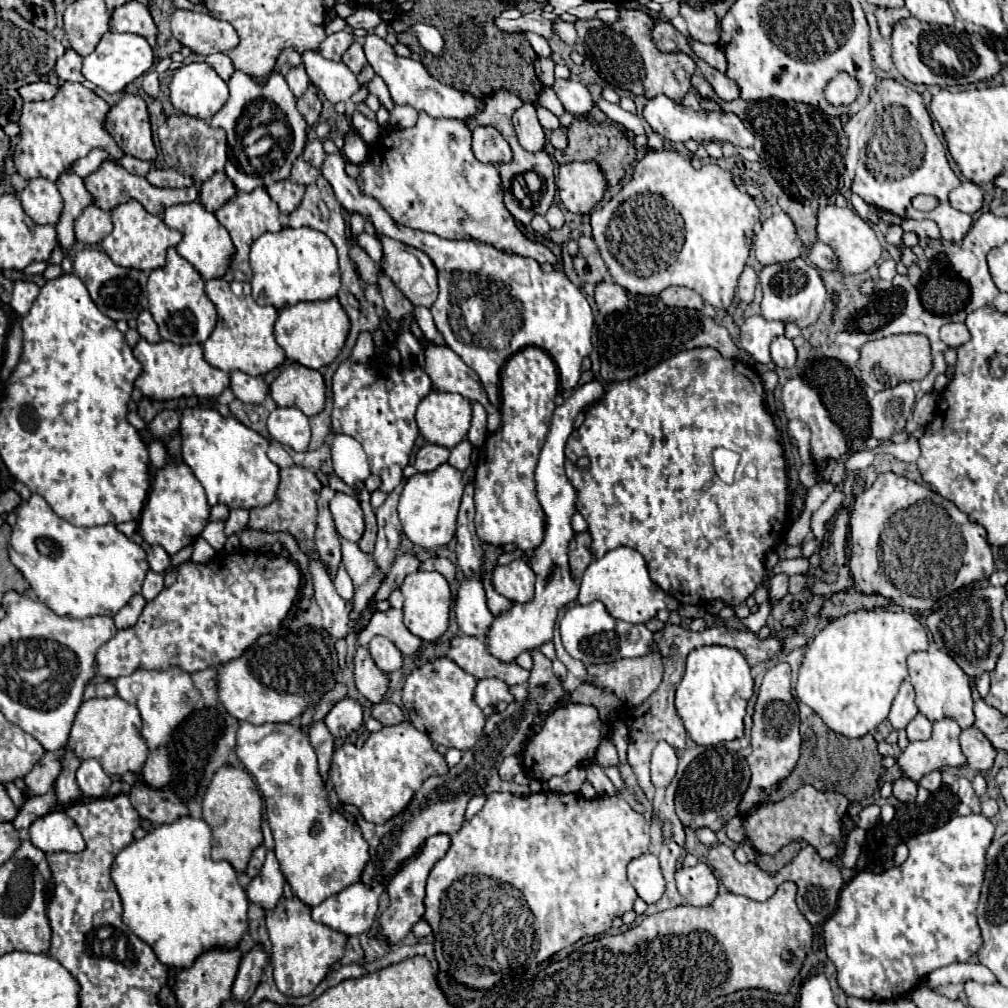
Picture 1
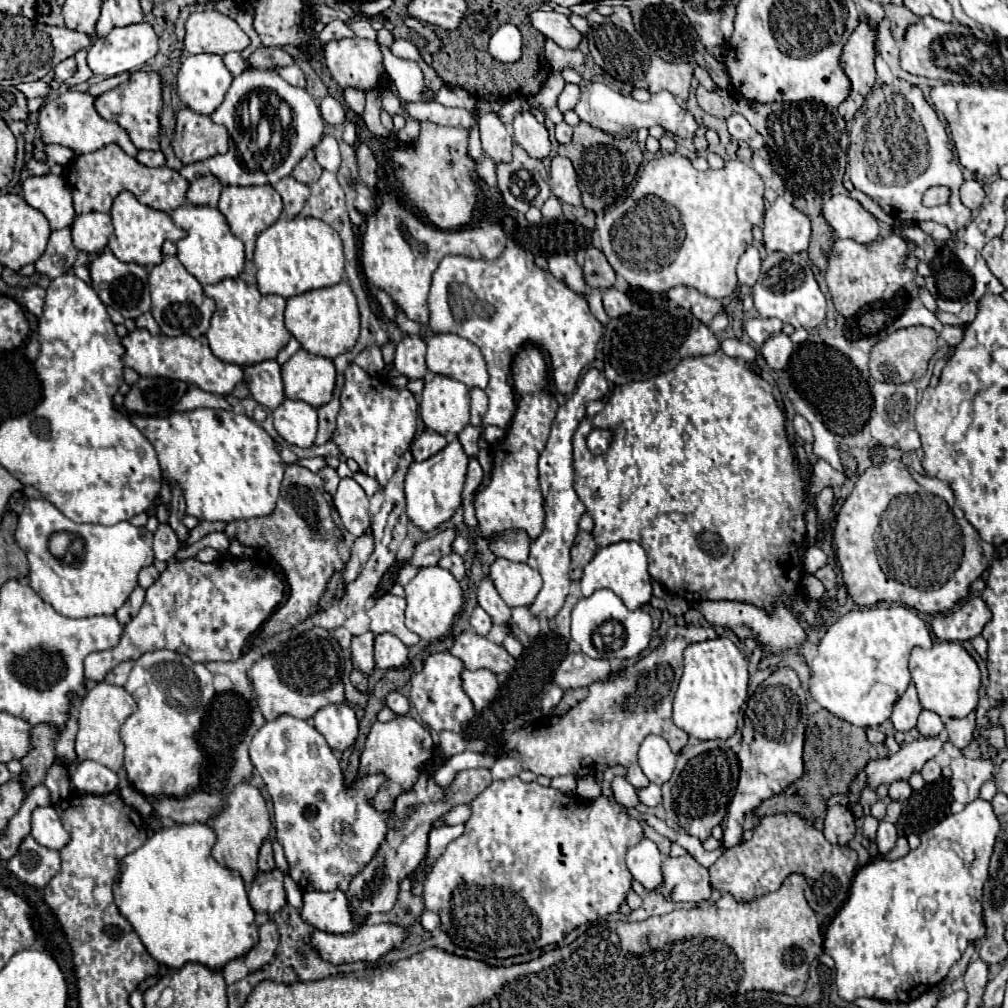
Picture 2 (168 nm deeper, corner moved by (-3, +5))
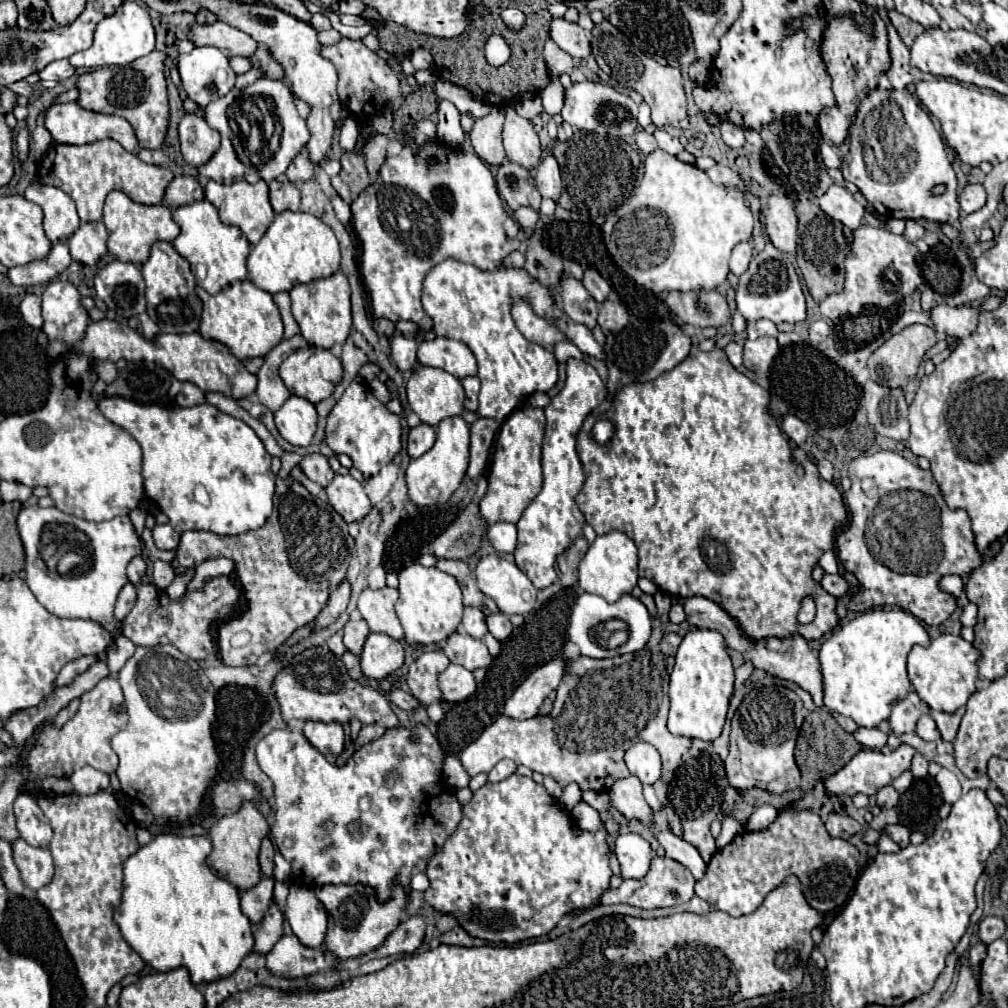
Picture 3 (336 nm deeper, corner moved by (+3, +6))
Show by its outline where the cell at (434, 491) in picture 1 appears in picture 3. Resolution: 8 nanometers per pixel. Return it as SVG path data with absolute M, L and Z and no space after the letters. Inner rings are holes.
M449 417L437 425L437 441L435 445L421 457L411 459L405 481L409 489L409 501L415 507L439 507L445 505L451 495L457 491L461 479L465 477L465 469L469 463L469 425L463 417Z

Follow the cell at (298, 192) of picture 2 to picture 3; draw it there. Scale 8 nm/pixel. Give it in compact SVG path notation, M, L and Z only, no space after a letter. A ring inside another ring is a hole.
M273 179L269 183L269 199L275 213L281 211L299 211L299 189L287 179Z

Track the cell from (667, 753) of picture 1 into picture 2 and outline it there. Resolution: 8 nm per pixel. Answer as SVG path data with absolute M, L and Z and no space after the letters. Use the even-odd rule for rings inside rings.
M647 736L639 748L639 766L649 782L663 786L675 770L675 754L661 736Z

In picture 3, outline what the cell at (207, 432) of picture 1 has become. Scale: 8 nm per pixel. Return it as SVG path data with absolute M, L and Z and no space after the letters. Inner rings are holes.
M103 397L99 401L99 409L111 423L129 431L141 445L145 495L161 507L177 533L205 529L217 535L237 535L265 525L273 511L275 475L271 471L271 455L267 453L257 433L245 421L219 411L209 403L193 407L143 407L133 401L125 401L123 397ZM197 489L205 495L195 495Z

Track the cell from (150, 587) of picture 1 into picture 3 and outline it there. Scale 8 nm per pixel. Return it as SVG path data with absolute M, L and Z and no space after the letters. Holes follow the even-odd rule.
M135 557L135 559L127 565L127 577L129 577L129 581L131 581L133 585L139 585L139 583L141 583L141 577L145 575L145 569L147 569L145 561L143 561L141 557Z

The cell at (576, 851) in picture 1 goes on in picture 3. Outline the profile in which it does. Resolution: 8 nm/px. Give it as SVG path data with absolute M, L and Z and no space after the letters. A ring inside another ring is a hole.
M511 775L507 777L505 781L501 783L485 783L481 789L477 789L473 793L473 799L469 801L469 805L463 807L463 819L461 823L457 825L457 829L453 831L453 835L443 843L443 847L429 859L427 863L427 877L431 881L429 889L425 891L425 901L439 913L447 913L451 917L455 917L457 925L471 937L477 937L477 939L483 939L483 941L489 941L489 943L503 943L503 945L515 945L515 943L521 943L525 939L535 939L535 937L543 937L543 935L549 935L557 923L573 913L573 911L589 911L589 909L595 909L601 905L601 895L605 891L609 891L609 881L613 877L613 871L611 871L611 865L609 865L609 843L607 843L607 829L605 825L601 825L601 829L597 831L581 831L579 835L575 833L575 823L573 819L569 817L569 813L561 807L559 801L551 799L549 793L545 791L543 785L537 785L531 777L519 777L519 775Z

